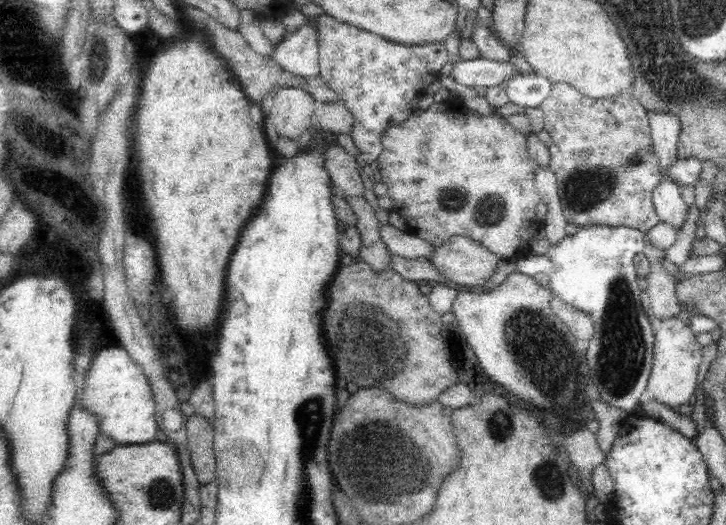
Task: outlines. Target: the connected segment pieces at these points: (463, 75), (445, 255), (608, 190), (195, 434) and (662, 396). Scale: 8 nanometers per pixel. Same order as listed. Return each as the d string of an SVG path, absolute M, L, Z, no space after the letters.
M484 57L474 60L459 58L453 61L452 78L462 86L487 89L502 86L510 78L518 76L518 70L510 62L496 62Z
M451 236L434 247L429 260L448 281L483 290L502 259L470 237Z
M550 82L550 94L542 102L541 109L545 129L549 132L552 144L549 146L550 162L558 185L558 196L564 219L578 227L586 224L600 224L617 227L626 225L645 233L659 223L653 205L653 190L660 184L665 174L655 155L647 109L633 96L610 98L590 98L584 96L572 84Z
M196 414L187 419L185 428L191 463L201 486L211 483L216 478L216 461L213 453L214 426L212 422Z
M677 317L656 322L654 342L654 357L647 382L647 391L654 396L655 400L672 409L688 405L694 395L698 384L698 366L702 360L703 347L698 343L696 334L691 327L682 323Z

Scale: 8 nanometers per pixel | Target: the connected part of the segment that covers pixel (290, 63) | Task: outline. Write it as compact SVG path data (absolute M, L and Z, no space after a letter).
M307 21L296 32L286 34L275 45L271 57L286 73L302 77L319 75L319 50L313 21Z

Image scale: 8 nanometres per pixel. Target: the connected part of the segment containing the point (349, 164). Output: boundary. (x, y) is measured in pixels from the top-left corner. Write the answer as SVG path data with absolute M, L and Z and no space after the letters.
M334 143L328 145L322 153L325 169L329 172L333 186L338 188L340 196L352 195L370 199L357 162L346 149L339 143Z

